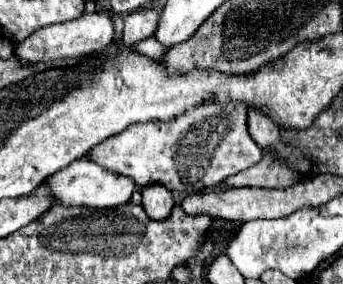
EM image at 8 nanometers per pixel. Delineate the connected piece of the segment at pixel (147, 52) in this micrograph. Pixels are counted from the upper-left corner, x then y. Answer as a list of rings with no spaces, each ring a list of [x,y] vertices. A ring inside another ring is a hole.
[[[150,36],[146,40],[140,40],[140,42],[136,42],[136,46],[130,46],[130,48],[144,54],[144,56],[148,56],[148,58],[154,58],[154,60],[158,60],[162,56],[162,52],[164,52],[160,42],[154,36]]]

